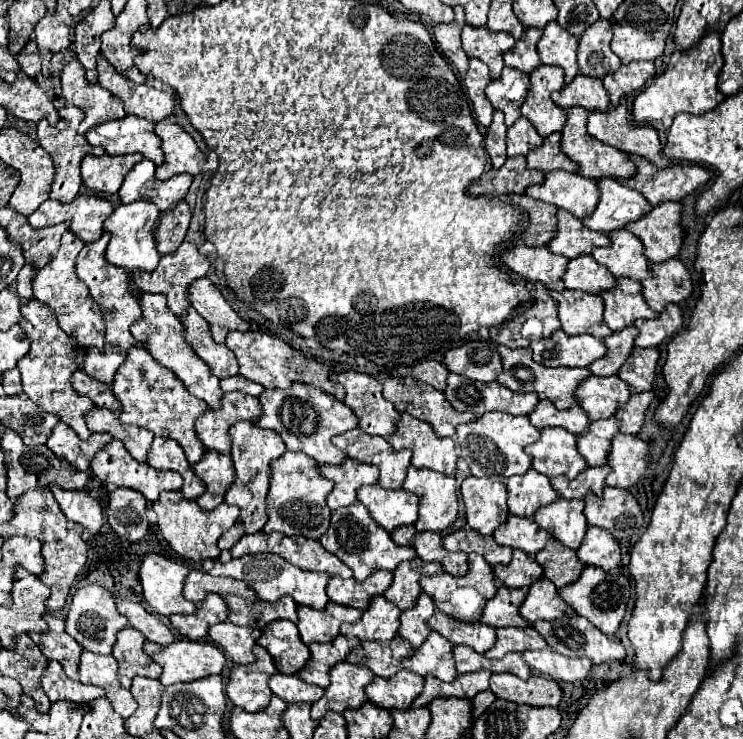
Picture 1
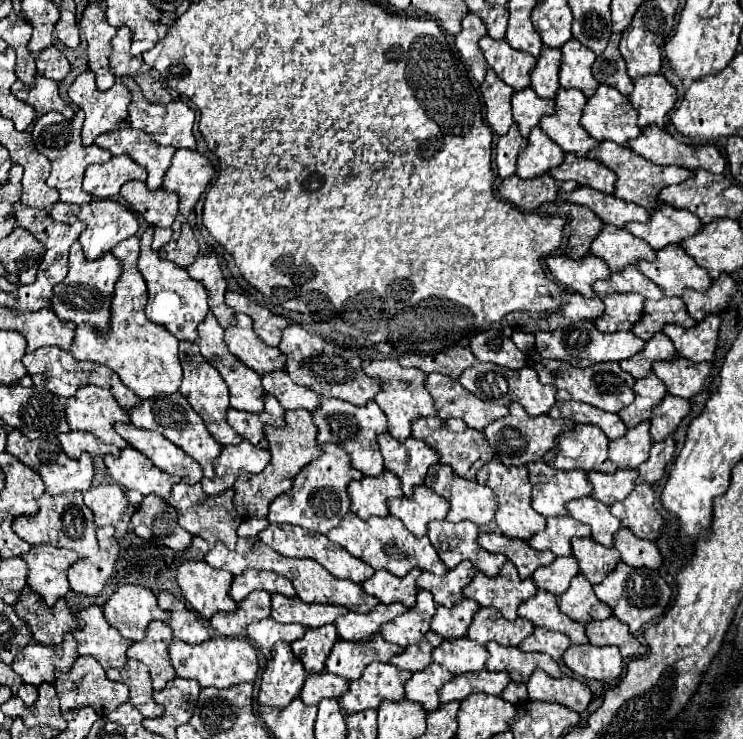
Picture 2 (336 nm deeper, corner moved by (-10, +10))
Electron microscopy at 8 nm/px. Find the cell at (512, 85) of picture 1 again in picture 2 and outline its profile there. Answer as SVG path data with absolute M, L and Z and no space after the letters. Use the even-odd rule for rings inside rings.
M523 88L519 92L513 92L513 120L519 126L519 132L527 138L529 130L539 124L539 118L545 114L551 114L555 110L555 102L549 98L537 96L531 88Z

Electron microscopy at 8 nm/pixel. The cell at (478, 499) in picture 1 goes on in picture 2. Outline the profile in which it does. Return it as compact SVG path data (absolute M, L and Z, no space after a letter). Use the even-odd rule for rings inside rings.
M489 462L483 468L479 468L477 482L495 492L495 502L497 502L495 524L505 536L529 540L535 532L545 528L545 518L531 508L531 484L525 466L503 466L497 462Z

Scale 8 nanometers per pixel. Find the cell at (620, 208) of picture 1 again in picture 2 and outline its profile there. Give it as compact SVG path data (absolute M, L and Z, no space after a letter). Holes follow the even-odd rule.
M659 200L657 206L651 210L651 218L647 222L631 222L625 226L625 230L647 240L653 250L659 250L667 244L681 242L683 238L699 232L701 226L703 224L695 214L673 208L671 204Z

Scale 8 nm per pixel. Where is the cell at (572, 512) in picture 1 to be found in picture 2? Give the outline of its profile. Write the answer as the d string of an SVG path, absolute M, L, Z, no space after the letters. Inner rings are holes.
M585 496L585 498L571 500L567 504L567 510L575 520L591 526L591 536L595 542L607 548L613 546L613 534L619 530L621 522L609 512L605 504L599 504L595 498Z

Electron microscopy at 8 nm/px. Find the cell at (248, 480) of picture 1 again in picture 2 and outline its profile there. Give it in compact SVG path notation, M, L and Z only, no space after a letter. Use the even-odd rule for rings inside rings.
M287 410L285 424L279 428L267 426L265 438L269 442L269 452L271 452L269 466L259 474L239 476L233 486L233 490L235 490L233 504L241 518L267 518L271 500L275 500L279 494L291 490L291 484L293 484L293 478L297 476L297 472L305 464L309 464L311 460L321 456L321 448L317 444L317 428L311 422L309 410Z

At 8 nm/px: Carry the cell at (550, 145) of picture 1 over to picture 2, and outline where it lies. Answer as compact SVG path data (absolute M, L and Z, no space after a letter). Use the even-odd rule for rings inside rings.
M565 152L565 160L551 168L549 174L557 180L575 180L581 186L589 186L593 190L609 192L613 194L615 186L615 174L607 170L605 164L599 164L599 160L591 160L585 156L575 156L571 152Z

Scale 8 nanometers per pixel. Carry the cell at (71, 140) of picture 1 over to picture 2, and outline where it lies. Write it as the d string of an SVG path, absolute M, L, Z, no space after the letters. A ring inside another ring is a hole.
M79 110L71 120L67 120L59 112L47 112L47 114L43 114L35 120L35 126L33 126L33 132L31 132L35 148L41 154L45 154L51 160L51 166L53 166L51 174L47 178L47 186L55 188L61 194L63 202L71 202L71 204L77 204L77 206L85 206L93 200L93 196L83 192L83 188L81 188L85 168L93 162L107 162L111 158L111 154L107 150L103 150L95 144L91 144L91 146L81 144L83 116L85 116L83 110Z

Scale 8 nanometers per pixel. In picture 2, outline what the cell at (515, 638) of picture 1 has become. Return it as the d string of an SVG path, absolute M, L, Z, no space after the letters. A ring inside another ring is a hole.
M535 626L533 634L527 636L519 644L519 650L523 650L523 652L543 652L543 654L549 654L553 660L559 660L569 646L571 646L571 640L569 640L567 634L553 632L553 630L547 630L543 626Z

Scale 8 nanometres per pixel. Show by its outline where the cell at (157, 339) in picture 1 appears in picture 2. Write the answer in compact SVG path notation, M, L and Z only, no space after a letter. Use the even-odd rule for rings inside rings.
M209 312L205 316L205 320L199 324L199 348L201 348L201 354L203 358L215 366L221 374L221 378L227 382L229 390L231 390L231 406L237 408L237 410L245 410L245 412L261 412L263 410L263 386L261 386L261 378L251 370L247 368L241 360L237 360L225 346L223 342L223 328L221 324L215 320L215 316Z

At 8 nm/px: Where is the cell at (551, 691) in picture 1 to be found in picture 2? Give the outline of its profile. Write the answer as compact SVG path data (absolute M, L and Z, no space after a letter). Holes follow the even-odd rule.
M535 670L527 680L527 696L529 700L545 700L559 702L575 712L585 712L591 702L591 690L577 678L547 676L543 670Z

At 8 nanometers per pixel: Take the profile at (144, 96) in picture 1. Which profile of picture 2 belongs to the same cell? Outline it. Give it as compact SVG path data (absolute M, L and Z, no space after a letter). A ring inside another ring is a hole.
M131 76L119 78L131 92L131 104L129 104L129 122L133 128L145 130L153 136L157 144L167 144L173 148L195 148L195 136L193 136L193 124L195 124L195 112L183 102L183 100L171 100L169 104L151 104L145 100L139 84Z

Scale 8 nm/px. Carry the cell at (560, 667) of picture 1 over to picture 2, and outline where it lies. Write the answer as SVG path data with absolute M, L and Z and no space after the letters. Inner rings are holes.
M571 644L563 654L563 662L575 674L589 680L617 678L623 670L623 660L621 660L619 648L615 646Z

